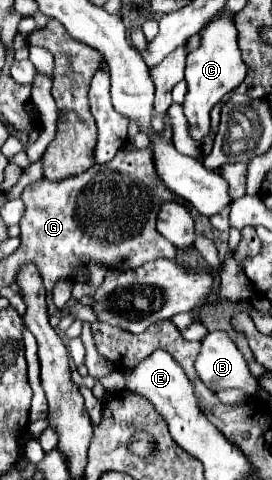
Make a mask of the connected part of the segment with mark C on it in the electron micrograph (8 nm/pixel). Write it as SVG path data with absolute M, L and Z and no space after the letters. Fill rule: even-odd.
M219 18L211 22L203 32L201 32L201 46L187 54L187 66L185 66L185 82L189 86L185 102L183 102L183 114L187 118L189 134L197 144L199 150L199 160L205 158L203 154L203 144L207 136L211 134L211 120L209 120L209 110L229 92L233 92L241 80L245 78L247 70L243 66L239 46L237 46L237 28L235 22L229 18Z

